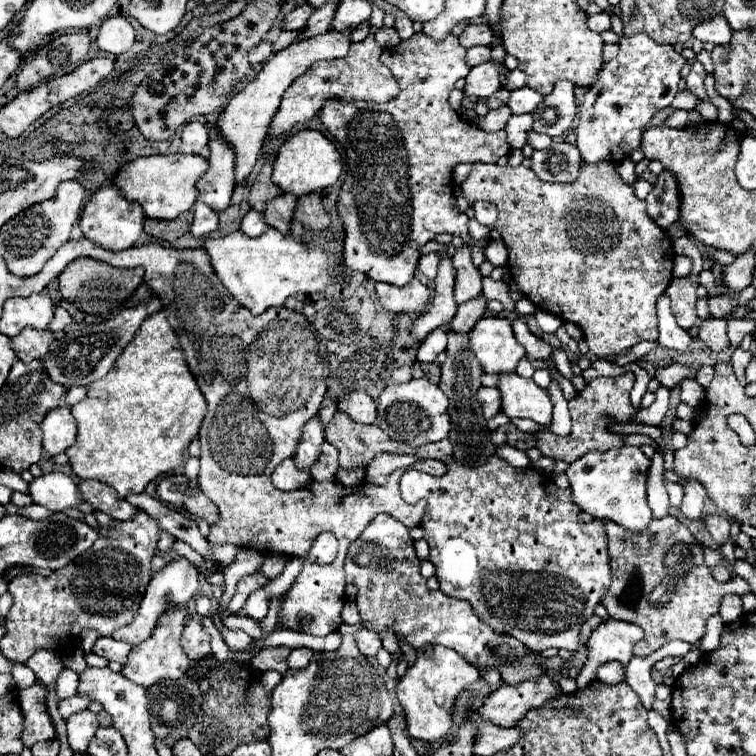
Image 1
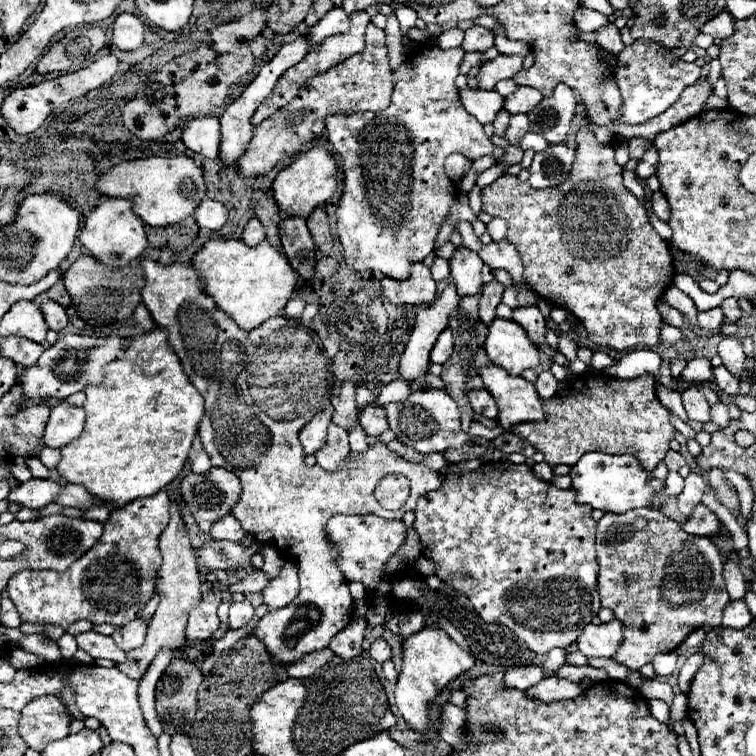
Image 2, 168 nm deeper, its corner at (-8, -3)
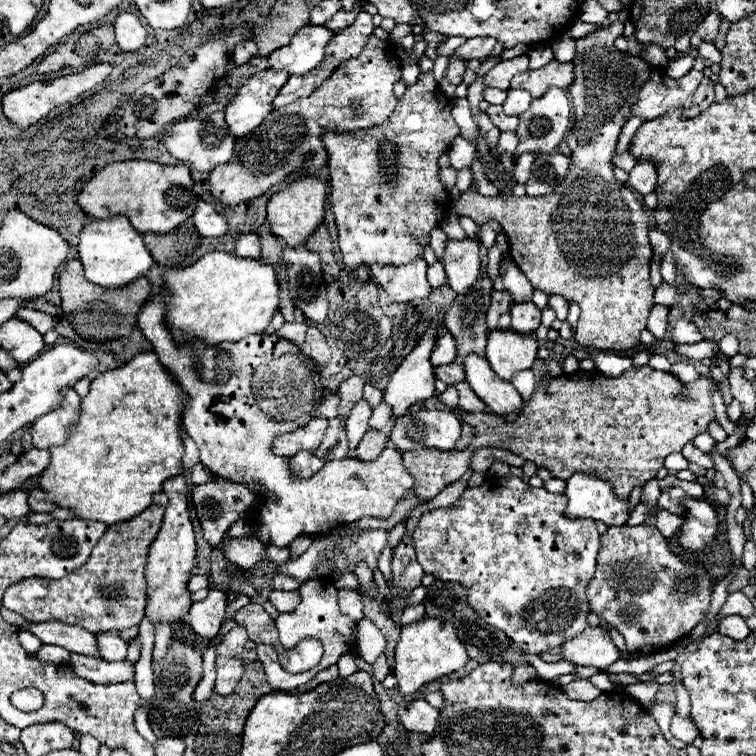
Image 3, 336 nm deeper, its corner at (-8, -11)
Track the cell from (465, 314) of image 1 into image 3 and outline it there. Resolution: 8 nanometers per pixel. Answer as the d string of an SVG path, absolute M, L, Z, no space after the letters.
M502 290L502 292L494 292L492 294L492 302L490 302L490 308L488 308L488 328L494 330L498 326L498 318L502 314L506 314L512 306L512 296L508 290Z

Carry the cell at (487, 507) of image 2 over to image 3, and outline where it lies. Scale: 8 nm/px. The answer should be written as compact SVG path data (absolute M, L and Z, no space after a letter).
M510 474L502 476L502 478L488 478L478 488L466 488L464 494L450 508L438 508L438 510L422 514L422 518L418 520L418 526L414 530L414 548L416 548L418 562L426 574L432 574L438 580L452 580L452 582L462 584L468 590L468 602L478 612L478 616L482 616L488 624L500 628L522 650L532 652L532 654L540 654L540 652L546 652L550 648L560 648L566 638L580 634L588 626L586 614L590 612L590 606L588 606L584 590L596 572L596 556L600 550L600 534L596 530L596 522L594 520L570 520L564 516L564 506L566 506L564 494L550 494L546 488L532 488L522 478L516 478Z

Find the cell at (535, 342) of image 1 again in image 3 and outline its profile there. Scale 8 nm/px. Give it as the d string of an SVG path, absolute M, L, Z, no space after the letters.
M514 302L510 308L512 330L520 334L532 334L540 324L540 310L532 302Z

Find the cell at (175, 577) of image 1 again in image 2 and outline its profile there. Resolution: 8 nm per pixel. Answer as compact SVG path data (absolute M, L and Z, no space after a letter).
M138 618L138 620L126 624L124 628L116 628L116 632L112 634L112 638L114 638L114 642L122 650L130 652L130 650L134 650L134 648L138 648L138 646L144 644L144 640L146 640L146 628L148 628L148 622L144 618Z

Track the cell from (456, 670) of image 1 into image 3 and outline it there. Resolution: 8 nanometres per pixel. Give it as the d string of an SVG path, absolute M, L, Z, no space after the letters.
M424 616L422 620L410 622L402 626L400 640L396 646L396 664L394 664L394 676L398 680L398 692L402 696L414 694L420 686L442 678L454 670L460 670L468 662L468 654L464 650L464 644L458 640L454 626L450 622Z

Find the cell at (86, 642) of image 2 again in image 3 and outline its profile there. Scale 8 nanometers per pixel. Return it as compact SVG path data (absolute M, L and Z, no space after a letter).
M52 620L52 622L42 622L42 624L30 622L28 630L34 636L38 636L44 644L56 644L56 646L62 646L68 652L76 652L76 654L100 656L94 634L90 634L84 628Z

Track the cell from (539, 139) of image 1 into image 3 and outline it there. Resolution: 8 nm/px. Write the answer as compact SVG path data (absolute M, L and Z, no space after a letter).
M500 132L498 140L498 154L514 154L518 146L518 136L514 132Z

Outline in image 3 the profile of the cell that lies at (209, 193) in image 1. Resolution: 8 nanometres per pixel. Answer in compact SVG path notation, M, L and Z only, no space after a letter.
M262 70L248 78L226 106L226 122L236 138L252 132L272 110L272 102L286 84L288 72Z

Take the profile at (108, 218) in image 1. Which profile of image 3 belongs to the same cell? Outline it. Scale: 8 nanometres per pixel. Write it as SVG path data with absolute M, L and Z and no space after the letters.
M110 216L106 220L92 220L80 232L78 254L84 268L84 276L102 288L122 288L132 280L144 276L154 264L150 252L144 246L142 234L132 228L126 216Z

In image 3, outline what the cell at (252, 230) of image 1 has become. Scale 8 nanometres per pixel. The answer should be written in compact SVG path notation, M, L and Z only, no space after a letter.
M254 232L242 234L236 240L236 254L240 258L260 258L260 238Z

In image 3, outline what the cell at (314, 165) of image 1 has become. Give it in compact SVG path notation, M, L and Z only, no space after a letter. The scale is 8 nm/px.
M300 178L288 184L284 190L276 192L268 200L268 216L266 222L274 236L282 238L286 246L300 246L308 240L308 236L322 224L324 220L324 206L326 206L326 184L318 178Z

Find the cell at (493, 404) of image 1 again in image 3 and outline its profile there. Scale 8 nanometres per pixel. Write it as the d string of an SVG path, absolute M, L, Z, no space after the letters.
M466 380L454 384L454 388L458 390L458 396L460 396L460 408L462 408L464 412L486 412L484 402L478 400L478 396L476 396L474 390L470 388L470 384L466 384Z

